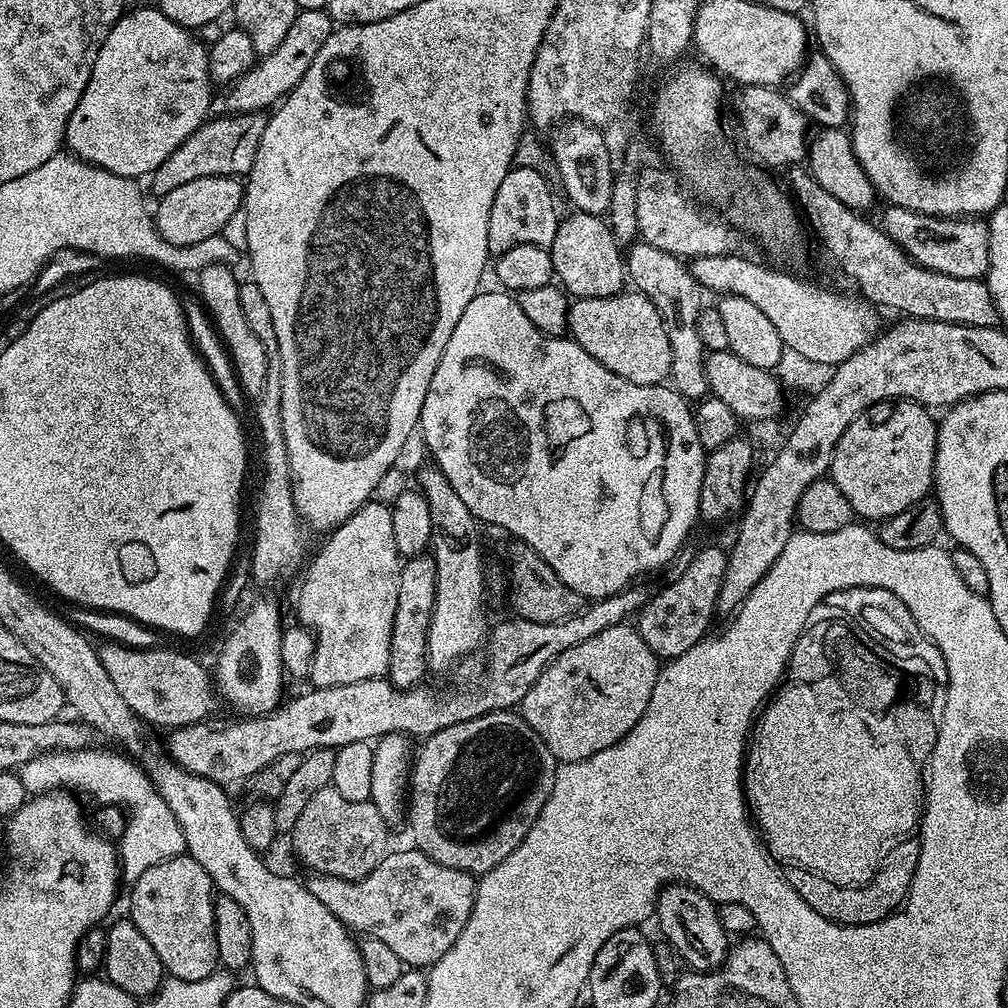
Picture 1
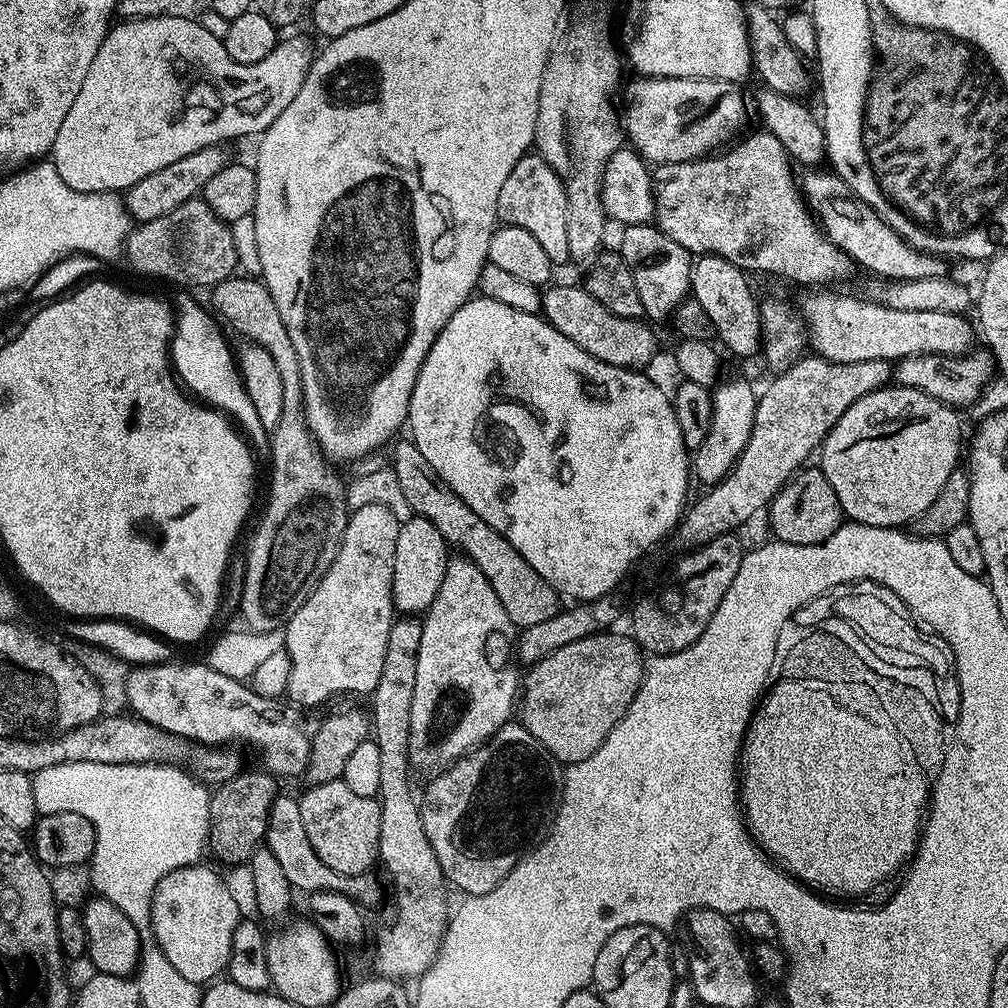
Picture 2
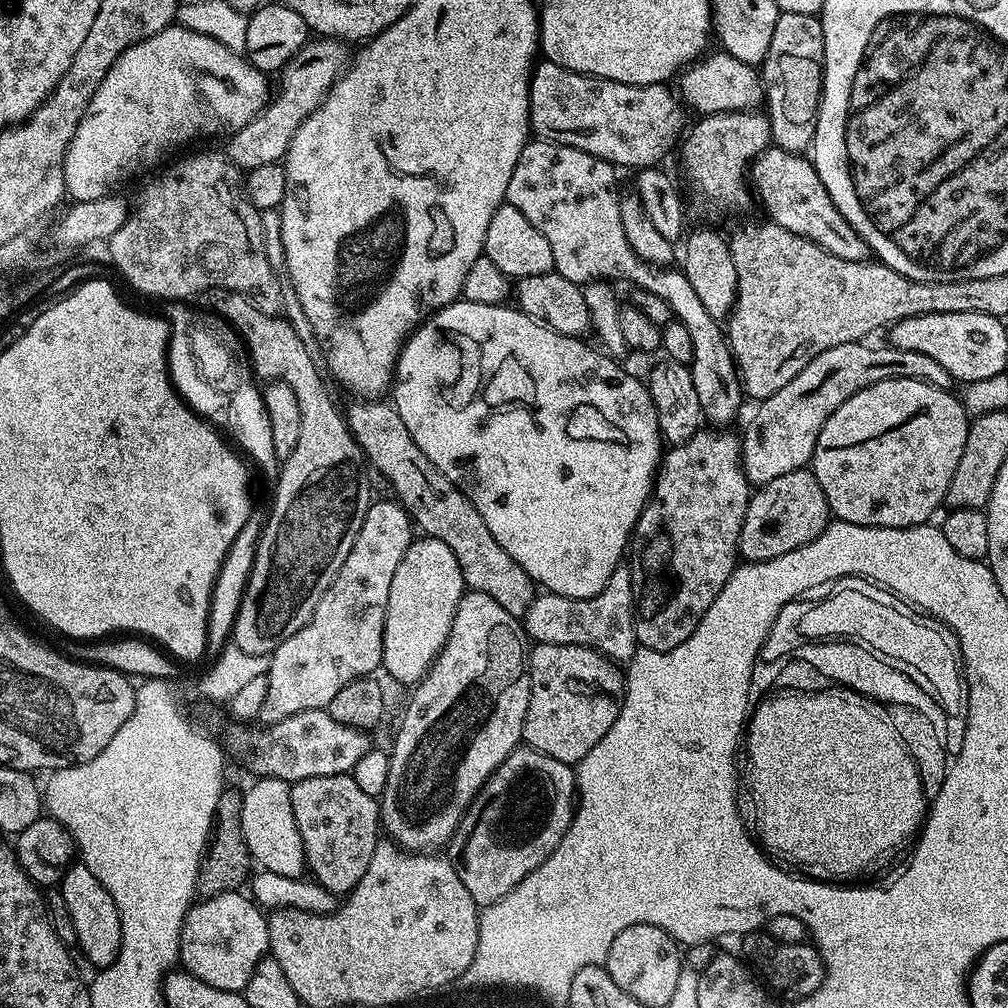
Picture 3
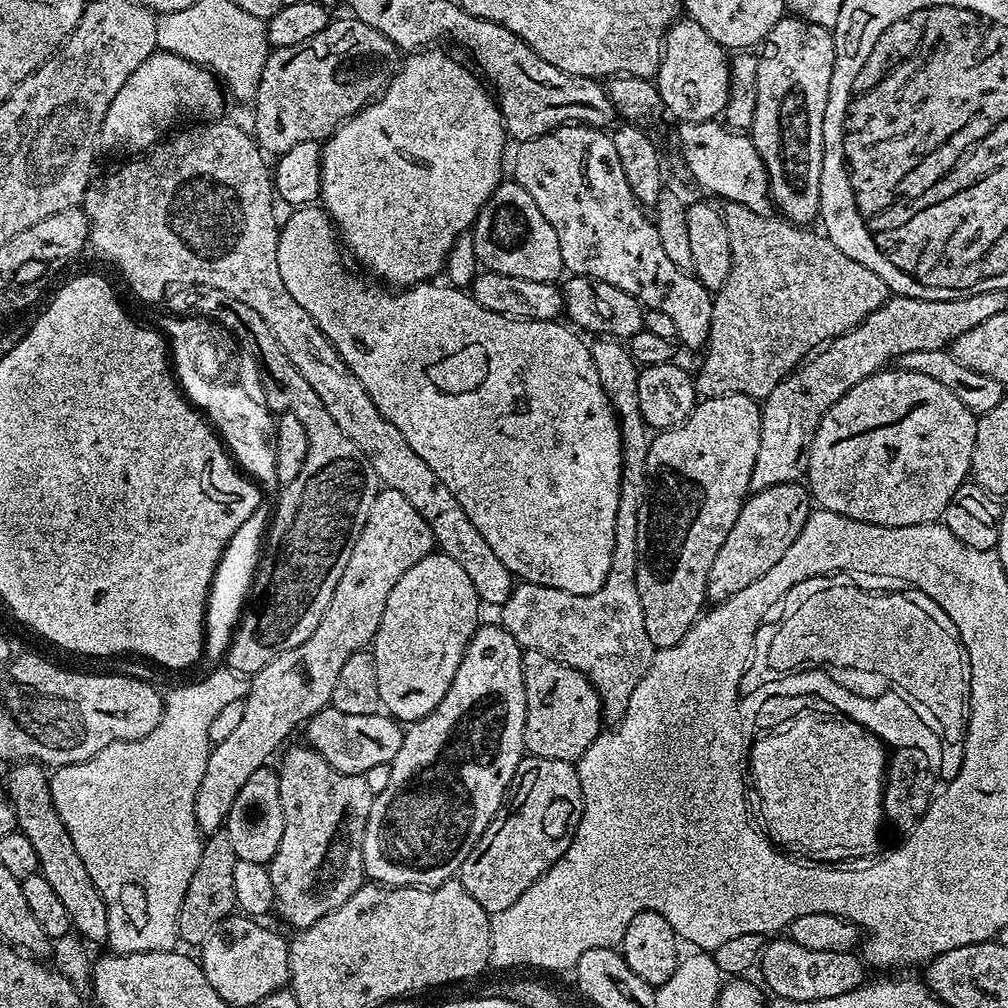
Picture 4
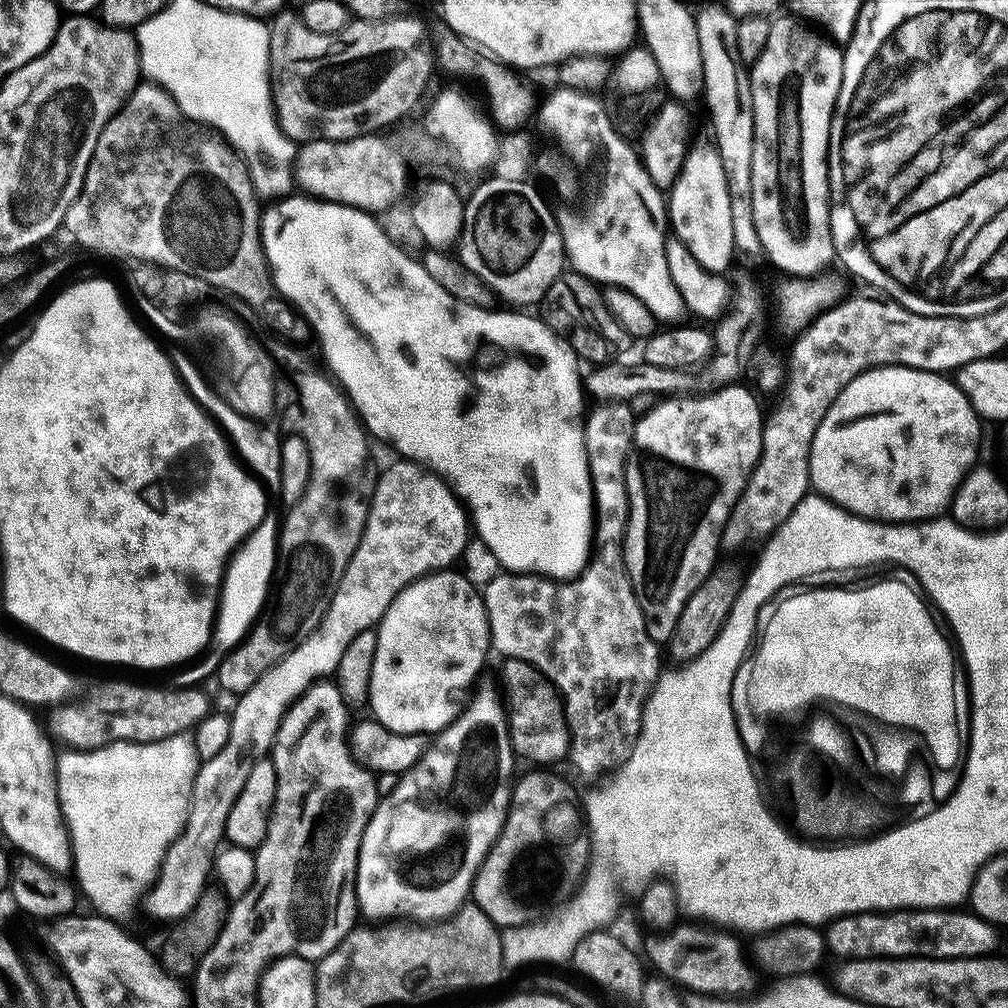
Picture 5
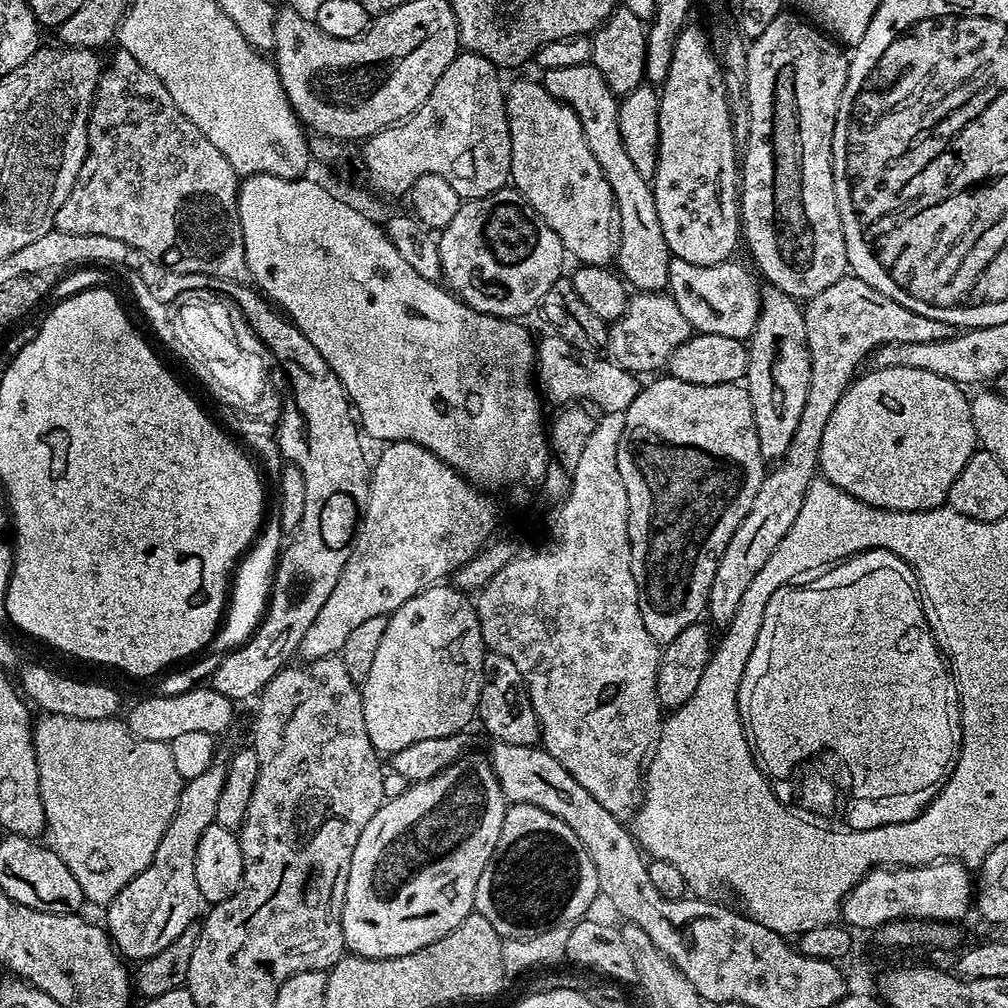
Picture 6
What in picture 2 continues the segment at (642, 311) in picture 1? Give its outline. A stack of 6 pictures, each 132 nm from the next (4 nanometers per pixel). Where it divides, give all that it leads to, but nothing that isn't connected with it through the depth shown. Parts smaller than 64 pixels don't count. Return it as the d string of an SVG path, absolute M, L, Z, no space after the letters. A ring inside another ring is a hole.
M560 284L557 288L551 288L547 289L549 292L543 293L542 315L562 334L566 334L570 342L582 346L582 350L594 354L594 358L619 368L640 370L645 367L643 364L651 362L656 352L656 336L647 328L649 325L643 319L622 318L606 310L602 302L588 293L587 287L575 288L572 284Z

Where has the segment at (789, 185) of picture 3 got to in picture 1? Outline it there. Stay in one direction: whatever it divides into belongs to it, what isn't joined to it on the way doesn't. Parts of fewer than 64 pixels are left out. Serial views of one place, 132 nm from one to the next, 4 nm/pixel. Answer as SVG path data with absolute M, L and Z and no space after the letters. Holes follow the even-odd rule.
M897 204L885 207L882 227L884 233L905 252L915 264L938 274L950 274L950 278L983 278L990 262L988 249L988 225L980 218L955 216L927 216L914 210L906 210Z

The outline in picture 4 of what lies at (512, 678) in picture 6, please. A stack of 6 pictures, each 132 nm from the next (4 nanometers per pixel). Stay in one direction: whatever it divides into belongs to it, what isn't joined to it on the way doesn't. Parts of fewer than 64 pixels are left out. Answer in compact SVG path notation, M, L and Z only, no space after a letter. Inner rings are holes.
M527 650L522 658L522 674L526 686L526 726L524 746L531 755L551 760L577 761L580 755L595 742L602 731L602 703L596 687L578 670L560 664L538 650Z

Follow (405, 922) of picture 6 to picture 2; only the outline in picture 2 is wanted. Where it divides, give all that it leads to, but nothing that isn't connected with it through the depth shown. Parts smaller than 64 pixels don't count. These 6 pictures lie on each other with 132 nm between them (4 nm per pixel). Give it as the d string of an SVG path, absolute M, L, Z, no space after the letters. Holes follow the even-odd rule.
M453 555L434 602L422 616L422 646L418 646L418 675L414 678L408 747L410 765L415 771L417 768L429 774L443 772L485 744L497 730L513 719L518 693L522 688L522 680L519 675L516 677L517 665L514 663L514 641L517 636L518 629L510 622L510 614L506 614L502 602L498 602L498 594L494 594L494 586L490 586L486 574L482 574L470 557Z

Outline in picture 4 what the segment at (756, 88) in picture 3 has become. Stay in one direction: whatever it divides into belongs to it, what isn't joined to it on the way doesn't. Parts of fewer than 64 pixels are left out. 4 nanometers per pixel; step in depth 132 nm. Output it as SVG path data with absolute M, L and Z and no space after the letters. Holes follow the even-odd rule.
M677 19L662 36L660 70L654 77L665 109L685 124L717 119L728 104L729 53L697 23Z

